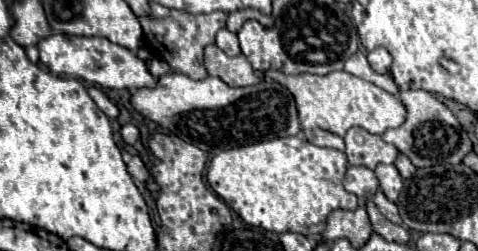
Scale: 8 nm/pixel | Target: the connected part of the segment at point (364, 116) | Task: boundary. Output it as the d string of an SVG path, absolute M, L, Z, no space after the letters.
M270 71L270 75L276 81L282 81L282 85L286 85L288 91L294 95L304 133L312 129L324 129L338 137L344 137L350 127L362 127L370 133L382 135L386 129L402 125L402 121L406 119L406 107L398 97L346 71L334 71L328 75L284 75Z

